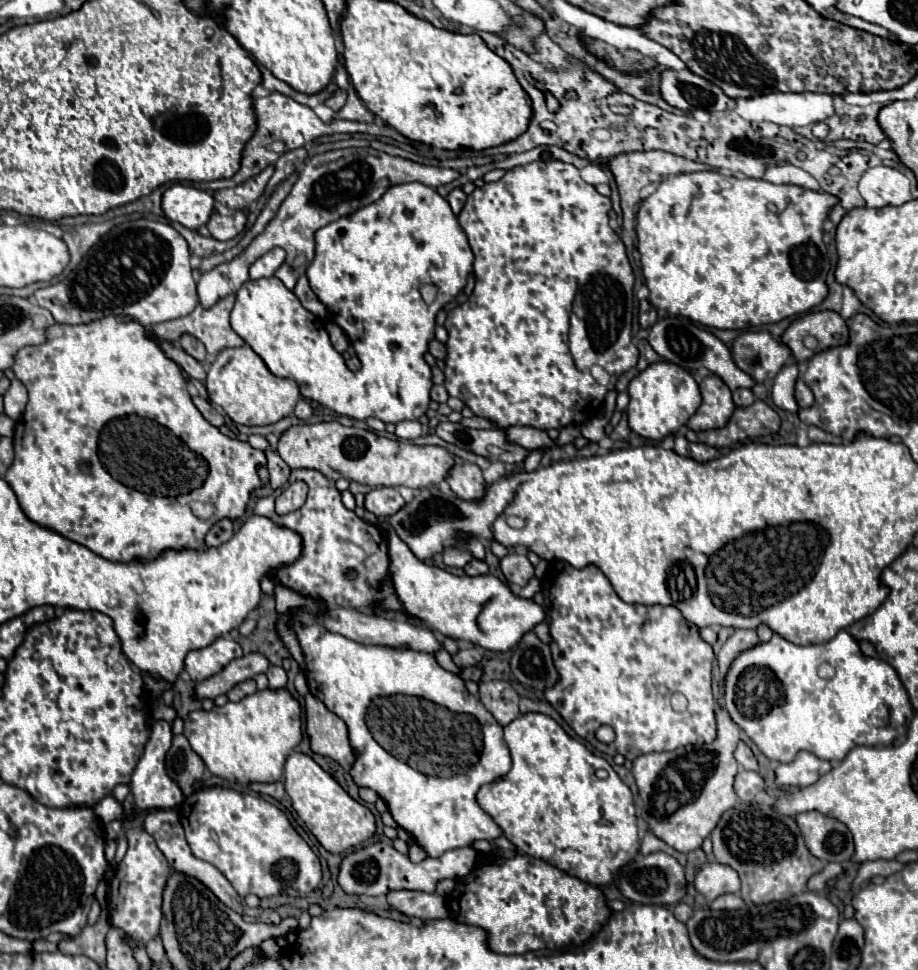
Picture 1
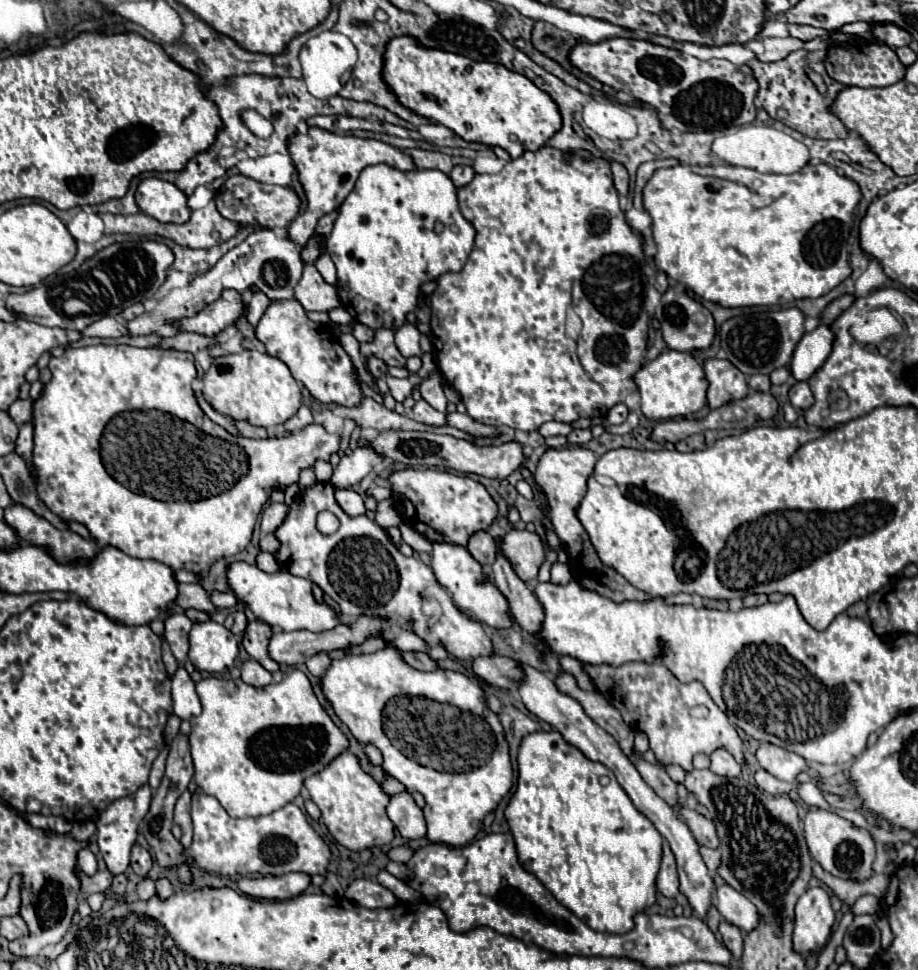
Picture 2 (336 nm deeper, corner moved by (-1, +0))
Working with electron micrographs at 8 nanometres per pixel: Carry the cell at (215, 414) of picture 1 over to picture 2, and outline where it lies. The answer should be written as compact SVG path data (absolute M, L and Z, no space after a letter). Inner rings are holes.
M234 422L234 424L240 430L240 434L246 436L246 438L266 438L268 436L268 432L264 428L256 428L256 426L248 424L248 422Z

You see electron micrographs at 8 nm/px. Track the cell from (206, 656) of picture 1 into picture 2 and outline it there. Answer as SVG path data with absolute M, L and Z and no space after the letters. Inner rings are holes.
M210 620L190 630L190 662L202 672L226 672L238 656L240 638L222 624Z

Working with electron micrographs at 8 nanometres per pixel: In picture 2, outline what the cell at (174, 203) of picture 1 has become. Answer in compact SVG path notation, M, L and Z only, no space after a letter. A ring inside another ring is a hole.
M144 178L136 190L136 202L140 206L140 210L152 218L156 218L158 222L174 222L174 224L184 224L186 220L190 220L190 208L186 204L188 196L176 188L174 184L160 180L160 178Z

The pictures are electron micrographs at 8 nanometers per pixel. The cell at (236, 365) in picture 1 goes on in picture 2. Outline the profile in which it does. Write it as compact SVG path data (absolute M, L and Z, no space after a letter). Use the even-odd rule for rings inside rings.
M256 350L214 358L210 370L204 374L202 396L220 414L230 416L232 420L246 420L252 426L262 428L284 424L302 406L300 388L288 366L278 358Z

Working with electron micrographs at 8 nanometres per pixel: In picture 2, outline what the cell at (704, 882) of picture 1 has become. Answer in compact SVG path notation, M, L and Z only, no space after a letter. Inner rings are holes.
M728 884L716 888L716 908L724 920L732 922L742 932L750 932L758 924L756 906Z

